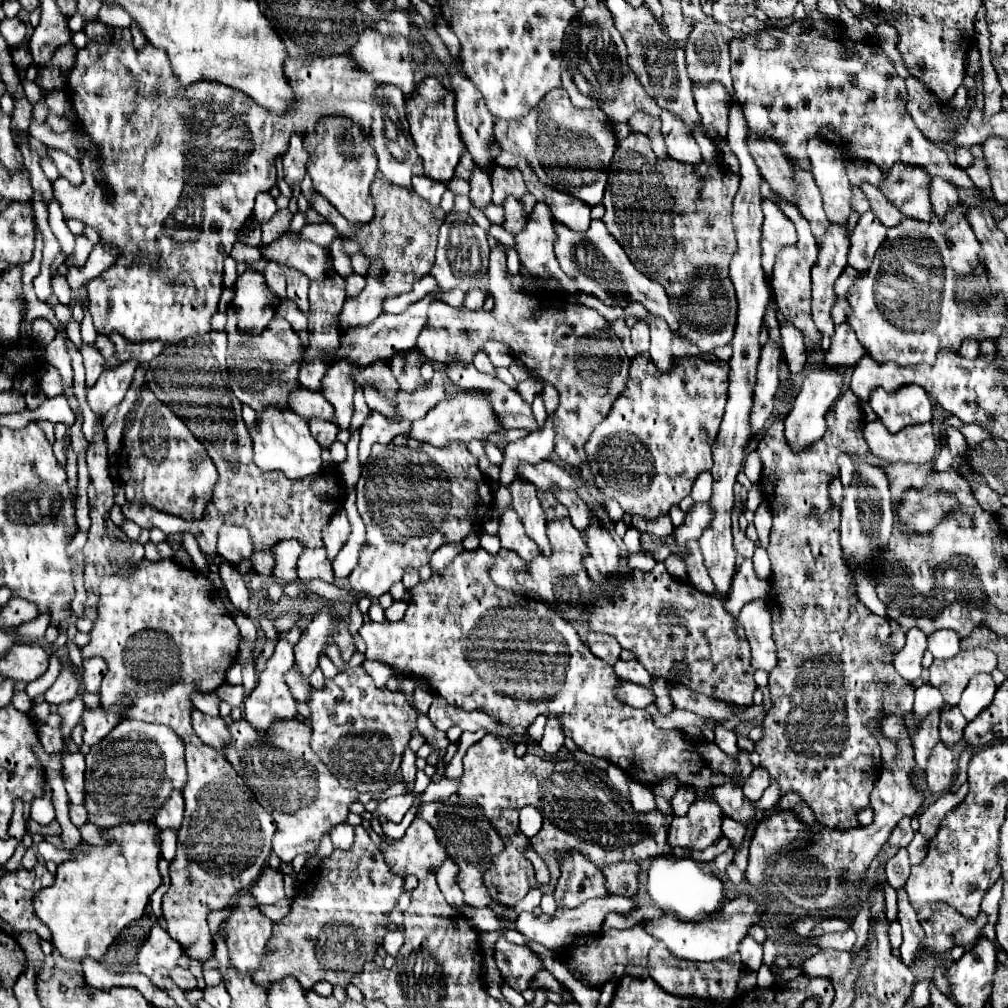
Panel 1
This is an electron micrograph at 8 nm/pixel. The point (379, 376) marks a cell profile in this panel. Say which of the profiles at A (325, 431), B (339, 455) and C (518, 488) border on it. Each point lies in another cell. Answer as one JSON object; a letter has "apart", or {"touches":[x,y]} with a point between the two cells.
{"A":"apart","B":"apart","C":"apart"}

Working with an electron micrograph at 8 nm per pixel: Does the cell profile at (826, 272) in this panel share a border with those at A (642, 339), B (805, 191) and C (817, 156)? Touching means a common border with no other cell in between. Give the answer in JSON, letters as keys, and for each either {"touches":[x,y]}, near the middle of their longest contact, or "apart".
{"A":"apart","B":{"touches":[825,233]},"C":{"touches":[839,225]}}

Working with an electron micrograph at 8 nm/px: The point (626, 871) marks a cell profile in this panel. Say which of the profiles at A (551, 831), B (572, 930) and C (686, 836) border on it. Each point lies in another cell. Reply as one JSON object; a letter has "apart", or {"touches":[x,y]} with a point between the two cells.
{"A":{"touches":[618,862]},"B":{"touches":[620,894]},"C":"apart"}

